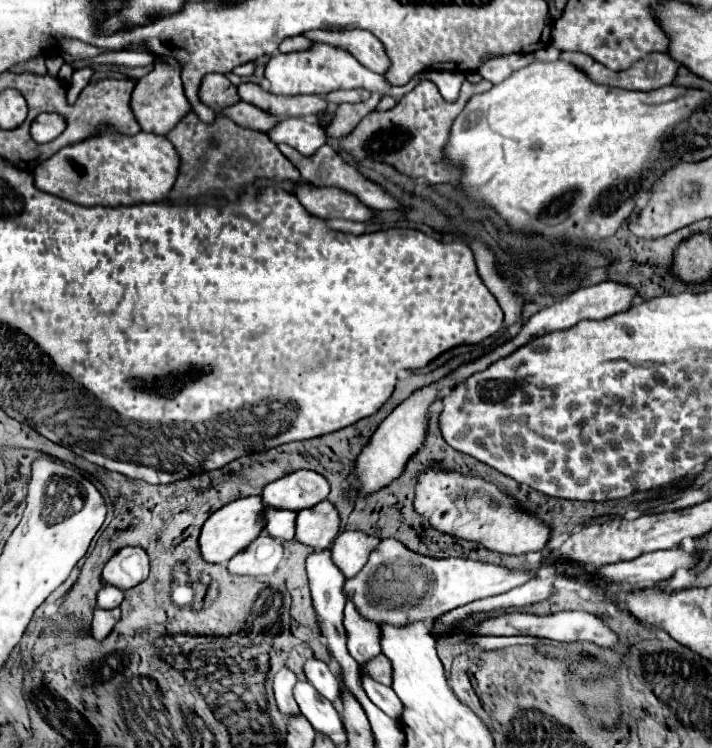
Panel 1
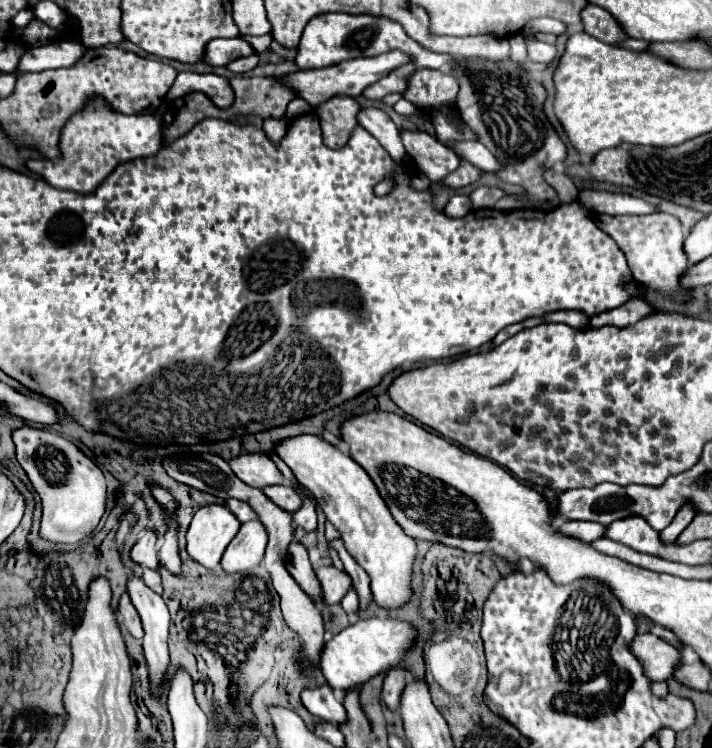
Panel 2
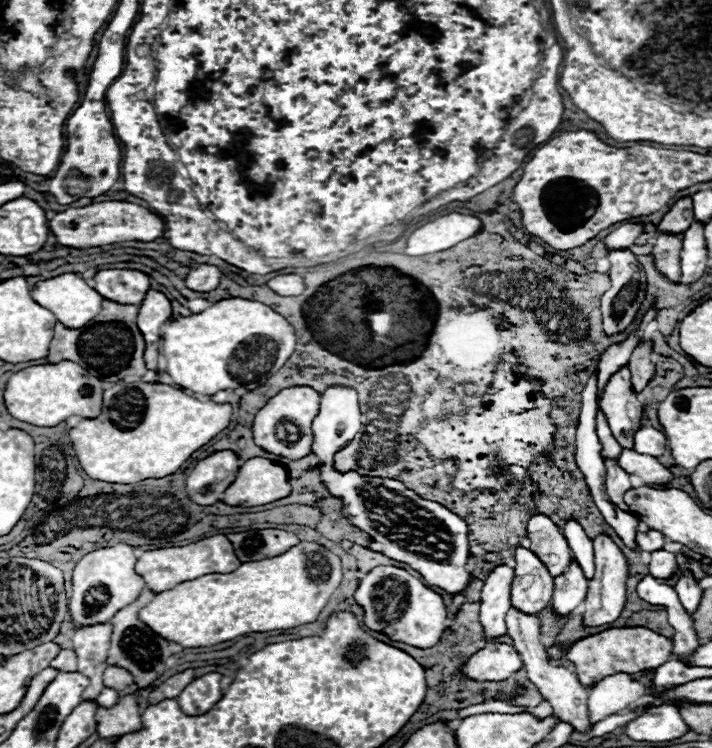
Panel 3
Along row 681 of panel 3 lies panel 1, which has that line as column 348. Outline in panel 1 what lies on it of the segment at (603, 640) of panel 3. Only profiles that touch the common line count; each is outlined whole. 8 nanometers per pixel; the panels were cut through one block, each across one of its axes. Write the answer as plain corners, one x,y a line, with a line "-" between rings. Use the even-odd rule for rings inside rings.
388,538
382,540
370,554
368,564
358,572
358,576
344,582
344,594
356,604
356,608
360,608
360,616
364,616
364,620
398,626
412,622
430,624
448,610
454,610
472,600
508,592
536,578
544,566
546,564
542,562
536,568
512,570
468,558
430,558
408,550
400,540

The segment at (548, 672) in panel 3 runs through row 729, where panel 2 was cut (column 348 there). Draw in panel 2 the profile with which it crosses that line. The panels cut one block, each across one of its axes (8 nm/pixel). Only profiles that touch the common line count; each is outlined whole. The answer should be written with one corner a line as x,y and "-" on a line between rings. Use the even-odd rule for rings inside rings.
334,566
318,568
316,576
322,584
322,598
324,598
322,604
326,604
326,606
338,604
344,598
344,594
348,592
348,588
352,586
350,576
344,570
338,570

